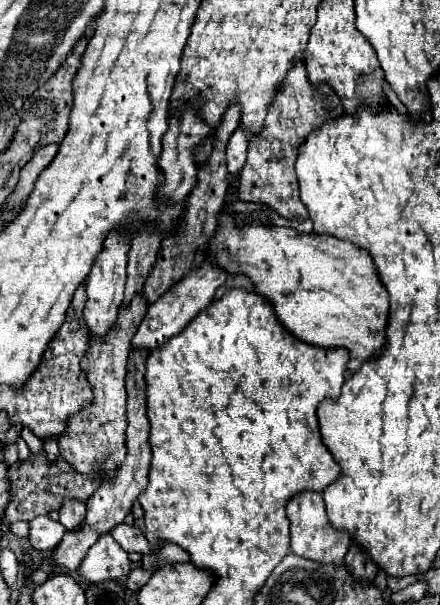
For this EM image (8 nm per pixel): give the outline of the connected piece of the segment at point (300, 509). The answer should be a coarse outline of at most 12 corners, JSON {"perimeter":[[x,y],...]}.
{"perimeter":[[322,493],[286,503],[290,549],[344,561],[352,537],[330,525]]}

